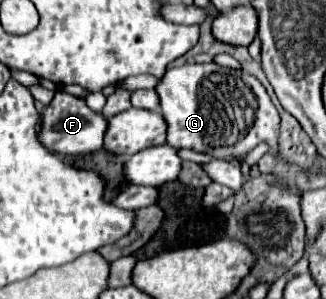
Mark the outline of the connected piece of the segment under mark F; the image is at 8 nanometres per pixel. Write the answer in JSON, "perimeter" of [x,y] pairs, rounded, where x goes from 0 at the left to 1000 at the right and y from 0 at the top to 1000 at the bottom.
{"perimeter":[[[178,301],[166,314],[166,334],[129,375],[129,421],[117,435],[117,468],[141,502],[166,515],[239,522],[313,495],[319,441],[325,441],[325,395],[313,381],[282,375],[252,328]]]}

